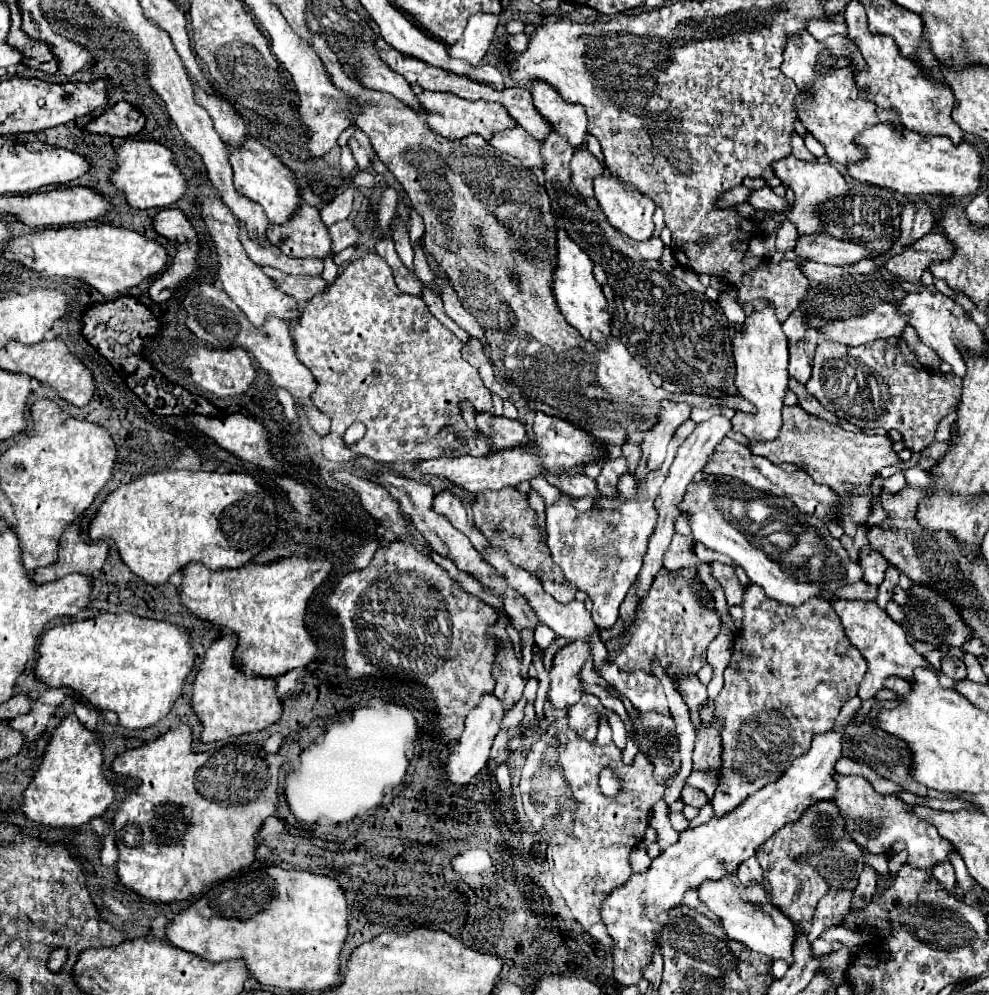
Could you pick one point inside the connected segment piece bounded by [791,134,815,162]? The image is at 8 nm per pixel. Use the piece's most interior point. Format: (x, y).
(798, 148)

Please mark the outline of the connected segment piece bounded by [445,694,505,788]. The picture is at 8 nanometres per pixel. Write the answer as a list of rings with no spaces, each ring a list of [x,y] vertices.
[[[493,694],[483,696],[481,704],[473,712],[469,712],[469,716],[465,720],[465,730],[461,734],[461,740],[457,742],[457,746],[453,746],[453,750],[449,754],[449,760],[445,764],[445,778],[455,788],[467,786],[485,768],[491,744],[493,744],[493,740],[495,740],[495,736],[499,732],[499,722],[503,720],[503,716],[505,716],[503,706],[499,706],[499,698],[495,698]]]

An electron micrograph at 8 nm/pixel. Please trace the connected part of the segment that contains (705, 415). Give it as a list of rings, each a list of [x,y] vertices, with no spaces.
[[[693,408],[693,410],[691,410],[691,420],[699,424],[699,422],[704,422],[712,416],[720,414],[721,410],[719,410],[719,408],[709,408],[709,410],[699,410],[699,408]]]

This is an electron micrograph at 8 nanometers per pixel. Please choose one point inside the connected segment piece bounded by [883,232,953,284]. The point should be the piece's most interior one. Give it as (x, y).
(909, 265)

